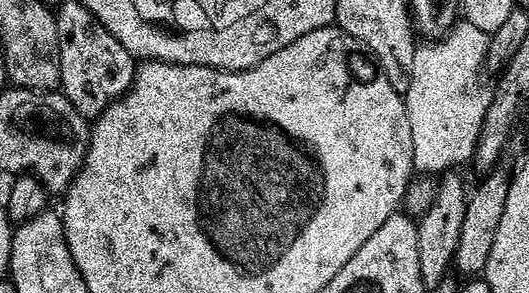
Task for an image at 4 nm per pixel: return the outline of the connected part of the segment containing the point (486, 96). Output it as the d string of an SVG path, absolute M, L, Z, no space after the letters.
M463 19L443 39L418 44L411 83L403 95L411 123L413 167L418 174L434 172L433 145L472 147L477 144L491 96L490 86L481 85L481 64L489 57L490 44L490 34Z

